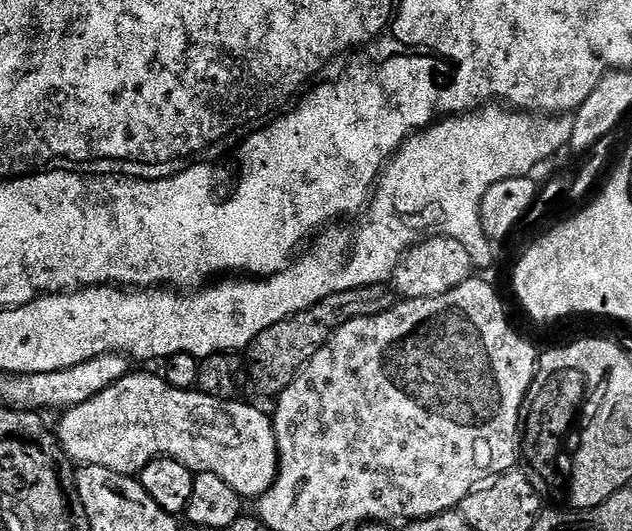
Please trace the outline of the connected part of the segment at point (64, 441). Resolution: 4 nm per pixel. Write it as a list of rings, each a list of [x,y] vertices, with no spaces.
[[[131,372],[124,375],[116,384],[104,388],[104,392],[92,396],[92,400],[88,400],[79,406],[69,407],[63,413],[66,415],[59,420],[58,426],[56,425],[56,433],[58,435],[58,442],[64,448],[64,452],[70,458],[71,463],[81,464],[82,466],[112,468],[112,472],[138,476],[141,475],[142,469],[153,458],[175,458],[180,460],[180,464],[184,464],[188,469],[193,470],[195,474],[212,472],[216,476],[220,476],[220,480],[224,480],[224,484],[232,484],[232,488],[237,494],[242,495],[243,499],[250,500],[251,498],[251,500],[257,500],[262,497],[264,492],[268,492],[272,488],[272,484],[278,475],[278,445],[276,444],[276,432],[274,431],[271,415],[267,411],[265,414],[264,411],[257,410],[256,407],[249,406],[248,403],[242,401],[214,398],[211,394],[204,394],[197,388],[178,390],[175,386],[169,386],[161,373],[137,374],[137,372]]]

